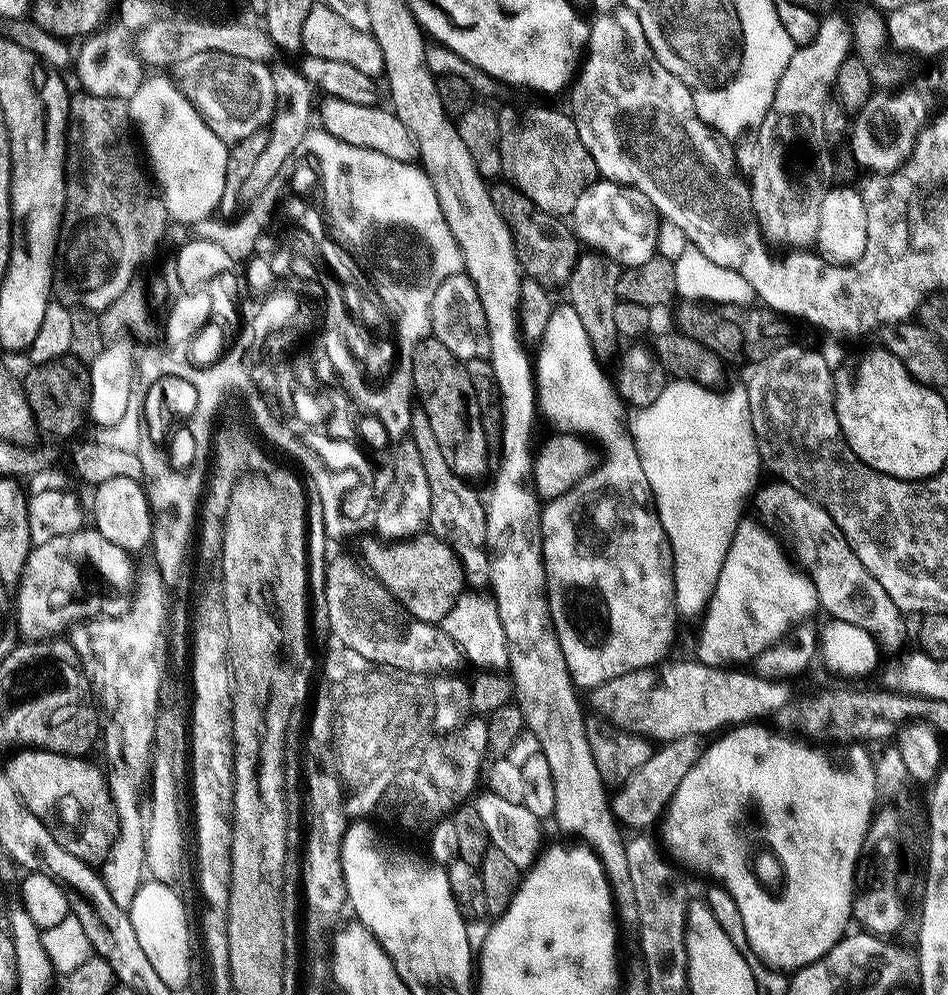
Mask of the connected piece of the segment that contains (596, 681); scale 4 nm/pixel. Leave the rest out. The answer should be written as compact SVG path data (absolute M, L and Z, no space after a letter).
M567 302L561 304L561 308L560 305L553 307L550 314L550 322L544 331L544 337L538 342L540 357L535 357L534 360L534 379L536 395L538 397L538 408L542 416L544 412L545 418L554 427L561 428L564 432L570 432L570 434L575 434L578 437L581 432L594 431L595 435L604 441L604 447L607 448L607 463L600 463L594 468L592 474L575 481L575 483L569 486L566 494L549 500L543 505L540 513L541 550L544 552L544 558L550 558L550 560L554 560L554 550L560 550L558 552L558 558L572 558L572 560L576 560L572 564L572 578L568 578L568 580L564 578L564 582L590 584L590 586L566 586L562 592L568 592L568 594L564 594L562 608L558 608L556 613L551 615L551 627L556 630L557 640L561 644L562 654L565 655L566 666L571 672L572 683L581 689L589 690L606 682L608 679L626 674L628 671L638 670L639 668L652 668L659 665L669 655L667 652L672 648L672 639L676 636L676 620L678 621L678 613L676 611L676 583L672 577L672 546L668 541L668 537L664 534L664 527L660 521L660 516L656 513L652 491L646 482L646 474L642 474L642 462L638 458L638 450L636 449L636 443L632 440L632 433L626 427L626 420L624 424L625 401L621 399L620 393L617 392L617 385L612 380L608 381L607 374L600 369L601 361L598 359L596 351L590 346L590 338L586 334L586 330L582 330L582 321L579 320L578 314L574 314L571 304Z

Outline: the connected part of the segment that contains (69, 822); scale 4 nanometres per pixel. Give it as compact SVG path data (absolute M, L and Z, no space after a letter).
M20 750L6 765L22 802L51 830L70 854L89 862L103 861L117 836L116 806L105 773L88 761L63 752Z

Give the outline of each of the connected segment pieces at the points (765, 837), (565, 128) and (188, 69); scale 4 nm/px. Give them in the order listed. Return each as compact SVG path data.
M745 722L733 727L720 737L721 740L716 740L713 744L711 741L707 745L698 762L688 771L686 778L682 778L668 801L662 816L664 844L672 851L672 856L678 863L685 864L704 876L712 875L716 879L713 881L722 886L734 900L738 913L741 914L749 945L754 946L754 954L758 954L758 958L772 968L791 974L796 969L805 968L807 964L822 958L839 940L843 940L849 931L848 920L853 919L852 902L858 888L856 863L860 860L860 848L862 852L870 835L870 825L874 820L872 806L877 805L878 799L872 786L856 788L857 777L832 772L832 768L824 765L824 756L816 756L816 752L807 752L805 748L796 748L795 738L779 736L776 732L768 733L766 729L759 728L756 722Z
M501 107L498 115L500 117L500 149L504 172L506 176L509 176L507 179L526 196L531 207L552 218L567 217L574 210L578 198L582 198L586 189L598 180L596 163L578 134L576 120L568 117L564 112L555 112L552 108L528 108L525 112L519 112L516 108L503 109Z
M204 52L191 55L182 65L184 73L174 80L181 94L200 111L204 121L229 146L265 129L276 110L272 68L262 61L250 61L232 54Z

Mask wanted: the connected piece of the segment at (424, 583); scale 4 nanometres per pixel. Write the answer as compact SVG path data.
M420 534L407 542L396 542L391 546L377 543L370 545L364 552L365 557L363 556L375 579L382 582L383 587L388 588L416 617L421 620L443 621L444 615L452 609L466 588L466 573L455 549L446 540L433 534Z

